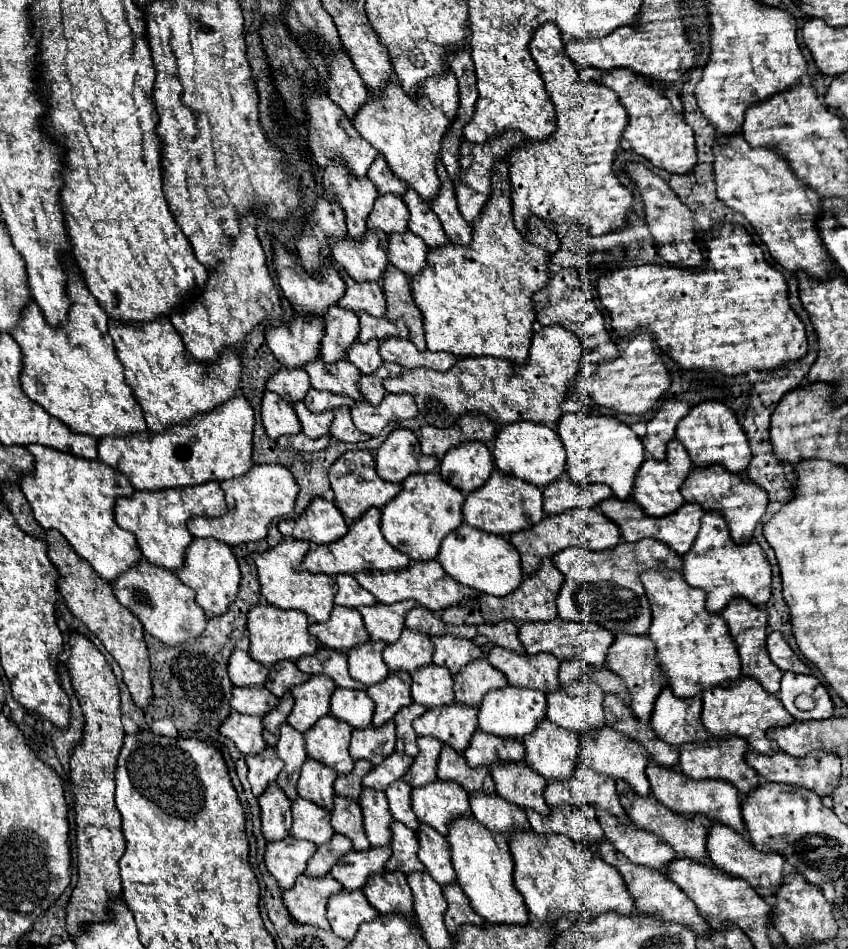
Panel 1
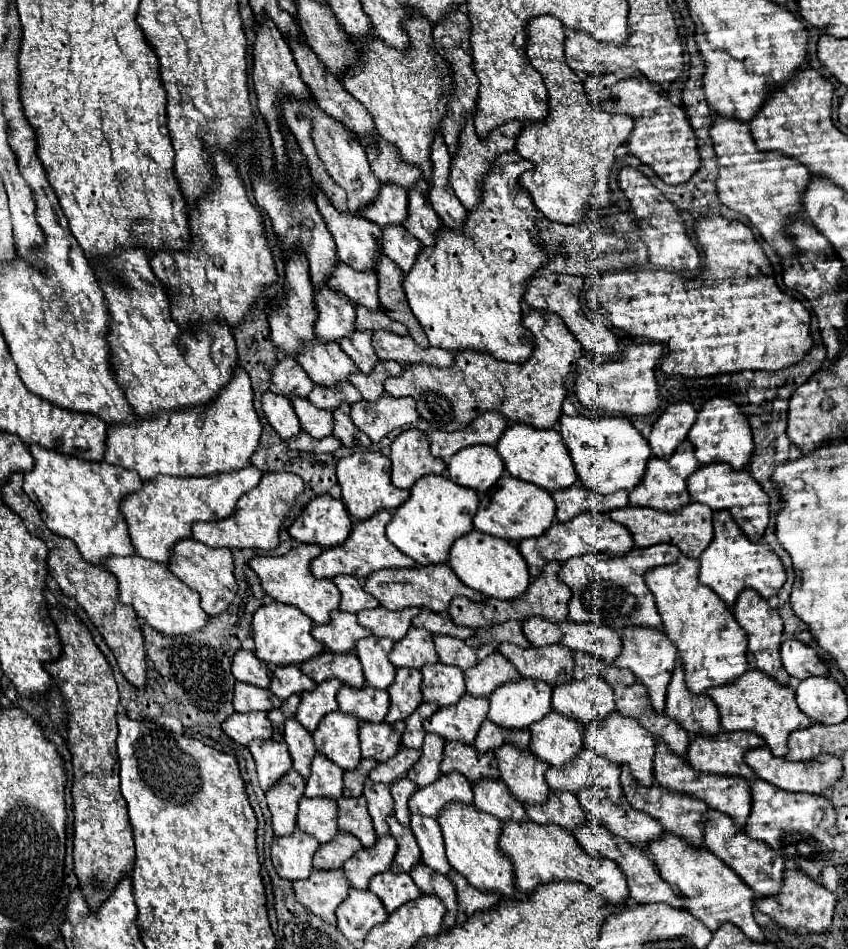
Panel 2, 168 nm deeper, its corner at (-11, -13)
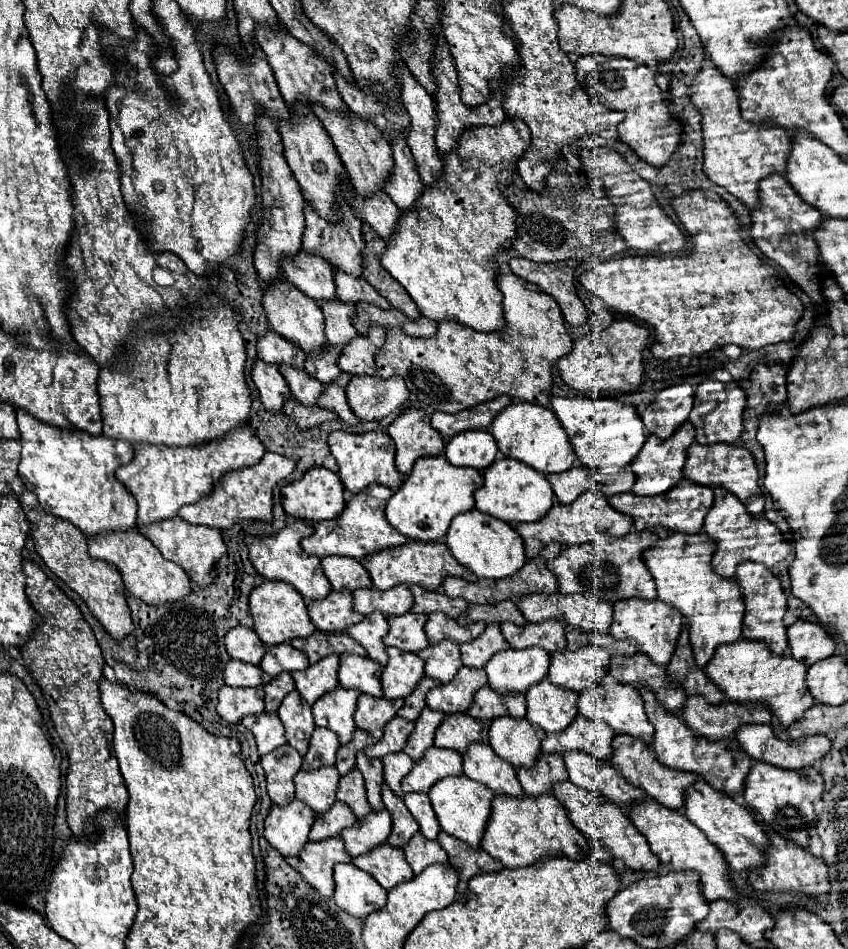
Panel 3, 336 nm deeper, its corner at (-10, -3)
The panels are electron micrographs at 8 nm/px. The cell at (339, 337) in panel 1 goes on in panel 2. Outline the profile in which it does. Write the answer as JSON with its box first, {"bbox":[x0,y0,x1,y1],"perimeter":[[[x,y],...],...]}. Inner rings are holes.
{"bbox":[315,287,355,343],"perimeter":[[[329,287],[323,289],[323,293],[315,289],[315,295],[315,305],[319,309],[319,321],[315,323],[317,339],[323,343],[337,343],[345,337],[351,337],[355,333],[355,307]]]}

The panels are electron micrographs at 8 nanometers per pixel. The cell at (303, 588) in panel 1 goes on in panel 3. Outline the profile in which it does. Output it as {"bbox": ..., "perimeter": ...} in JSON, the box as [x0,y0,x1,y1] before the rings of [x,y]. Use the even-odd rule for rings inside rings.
{"bbox":[248,519,332,599],"perimeter":[[[296,519],[294,523],[288,523],[278,533],[264,535],[264,537],[250,537],[248,539],[250,563],[256,567],[256,571],[264,579],[278,579],[278,581],[288,581],[290,585],[294,585],[304,599],[324,599],[332,591],[332,587],[320,567],[320,559],[304,553],[300,547],[300,541],[312,533],[314,533],[312,525],[308,525],[304,519]]]}

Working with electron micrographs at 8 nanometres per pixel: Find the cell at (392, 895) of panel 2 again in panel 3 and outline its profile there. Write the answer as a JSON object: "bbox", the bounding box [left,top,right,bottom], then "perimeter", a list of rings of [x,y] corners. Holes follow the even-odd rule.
{"bbox":[352,843,414,889],"perimeter":[[[382,843],[372,851],[354,857],[352,863],[362,871],[368,871],[370,875],[374,875],[374,879],[384,889],[392,889],[398,883],[410,881],[414,877],[410,865],[404,859],[404,851],[398,847],[390,847],[388,843]]]}

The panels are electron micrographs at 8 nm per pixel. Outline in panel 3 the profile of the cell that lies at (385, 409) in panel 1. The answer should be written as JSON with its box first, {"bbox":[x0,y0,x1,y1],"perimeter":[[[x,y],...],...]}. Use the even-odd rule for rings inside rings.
{"bbox":[346,375,408,421],"perimeter":[[[354,375],[346,387],[348,403],[362,421],[374,421],[404,407],[408,389],[402,377],[382,379],[380,375]]]}

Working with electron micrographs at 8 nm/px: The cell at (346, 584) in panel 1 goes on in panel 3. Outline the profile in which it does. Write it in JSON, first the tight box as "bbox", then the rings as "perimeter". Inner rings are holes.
{"bbox":[322,557,372,589],"perimeter":[[[324,557],[322,569],[332,589],[366,589],[372,587],[372,579],[364,565],[354,557]]]}

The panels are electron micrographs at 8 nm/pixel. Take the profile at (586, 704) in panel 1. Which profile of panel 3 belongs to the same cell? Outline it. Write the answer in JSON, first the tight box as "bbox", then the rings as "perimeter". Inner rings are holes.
{"bbox":[548,643,610,693],"perimeter":[[[590,643],[578,647],[576,651],[554,651],[554,655],[550,653],[548,679],[558,687],[574,689],[580,693],[606,675],[608,663],[610,653]]]}

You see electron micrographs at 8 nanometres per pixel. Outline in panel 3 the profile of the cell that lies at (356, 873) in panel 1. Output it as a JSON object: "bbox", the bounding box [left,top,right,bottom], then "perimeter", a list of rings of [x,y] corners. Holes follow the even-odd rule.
{"bbox":[340,809,392,857],"perimeter":[[[386,809],[370,811],[364,819],[358,819],[354,827],[346,827],[340,837],[344,839],[346,851],[356,857],[382,843],[386,843],[392,829],[392,819]]]}

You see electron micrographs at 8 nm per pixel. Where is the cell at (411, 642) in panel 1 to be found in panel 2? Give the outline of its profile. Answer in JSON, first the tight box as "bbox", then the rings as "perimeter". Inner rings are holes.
{"bbox":[389,627,439,669],"perimeter":[[[411,627],[403,641],[395,643],[393,651],[389,653],[389,661],[395,667],[409,667],[409,669],[423,669],[425,665],[439,663],[439,657],[433,649],[433,635],[425,629]]]}

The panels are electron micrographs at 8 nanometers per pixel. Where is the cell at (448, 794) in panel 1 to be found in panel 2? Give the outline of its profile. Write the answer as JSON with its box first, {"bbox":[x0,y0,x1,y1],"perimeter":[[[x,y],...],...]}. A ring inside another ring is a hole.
{"bbox":[409,773,473,819],"perimeter":[[[449,773],[449,775],[441,775],[439,781],[413,793],[409,801],[409,811],[413,815],[427,815],[437,819],[445,809],[445,805],[455,801],[471,805],[473,789],[471,785],[467,785],[465,777],[459,777],[459,773]]]}

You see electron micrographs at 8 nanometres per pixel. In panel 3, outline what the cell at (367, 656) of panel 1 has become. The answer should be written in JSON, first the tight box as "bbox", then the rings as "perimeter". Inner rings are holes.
{"bbox":[346,613,388,665],"perimeter":[[[370,613],[364,617],[364,621],[356,623],[356,625],[350,625],[346,629],[346,633],[356,639],[366,651],[368,651],[368,657],[376,663],[382,663],[386,665],[386,647],[382,643],[384,635],[388,633],[388,621],[382,613]]]}

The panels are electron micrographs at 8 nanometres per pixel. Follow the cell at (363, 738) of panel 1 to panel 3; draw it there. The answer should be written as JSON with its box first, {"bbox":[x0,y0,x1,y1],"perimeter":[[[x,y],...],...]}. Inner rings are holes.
{"bbox":[354,693,396,739],"perimeter":[[[362,693],[358,697],[358,709],[354,713],[354,721],[356,727],[368,731],[370,735],[374,735],[376,739],[382,737],[382,729],[384,725],[396,715],[396,703],[384,697],[372,697]]]}

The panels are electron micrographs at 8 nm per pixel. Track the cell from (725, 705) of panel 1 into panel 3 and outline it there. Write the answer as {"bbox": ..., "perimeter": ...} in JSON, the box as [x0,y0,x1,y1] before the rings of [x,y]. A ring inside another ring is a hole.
{"bbox":[706,639,814,727],"perimeter":[[[738,639],[716,649],[714,657],[706,665],[706,675],[726,693],[734,703],[766,703],[766,707],[782,721],[784,727],[792,725],[814,705],[814,699],[806,687],[808,667],[802,661],[794,661],[792,655],[776,655],[762,641]]]}

